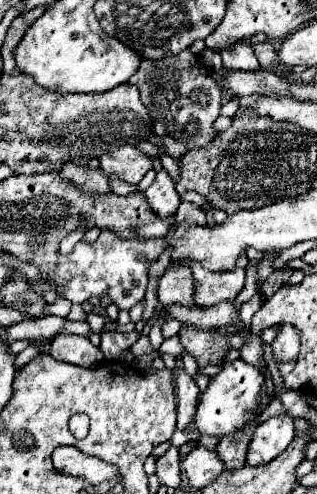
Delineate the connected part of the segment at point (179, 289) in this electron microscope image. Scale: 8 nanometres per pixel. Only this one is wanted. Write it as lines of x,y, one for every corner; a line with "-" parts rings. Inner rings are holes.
170,265
166,273
162,275
158,283
158,304
155,308
153,319
158,318
163,307
168,305
184,305
184,307
194,307
194,279
192,279
192,269
190,267
180,267
180,265

